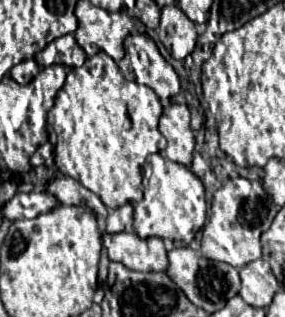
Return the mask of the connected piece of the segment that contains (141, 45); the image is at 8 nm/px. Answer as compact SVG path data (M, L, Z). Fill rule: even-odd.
M135 33L124 41L125 56L118 63L119 69L128 82L152 88L164 106L178 94L180 80L174 68L162 58L154 40L146 34Z

